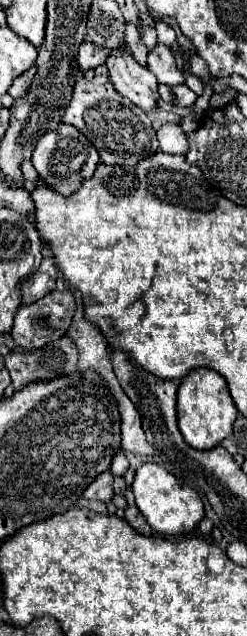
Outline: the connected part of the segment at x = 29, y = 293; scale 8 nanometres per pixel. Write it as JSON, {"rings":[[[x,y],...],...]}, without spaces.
{"rings":[[[55,263],[51,267],[41,265],[37,273],[33,273],[21,287],[23,293],[23,305],[35,303],[37,299],[45,297],[47,293],[51,293],[55,289],[55,279],[57,279],[57,269]]]}

